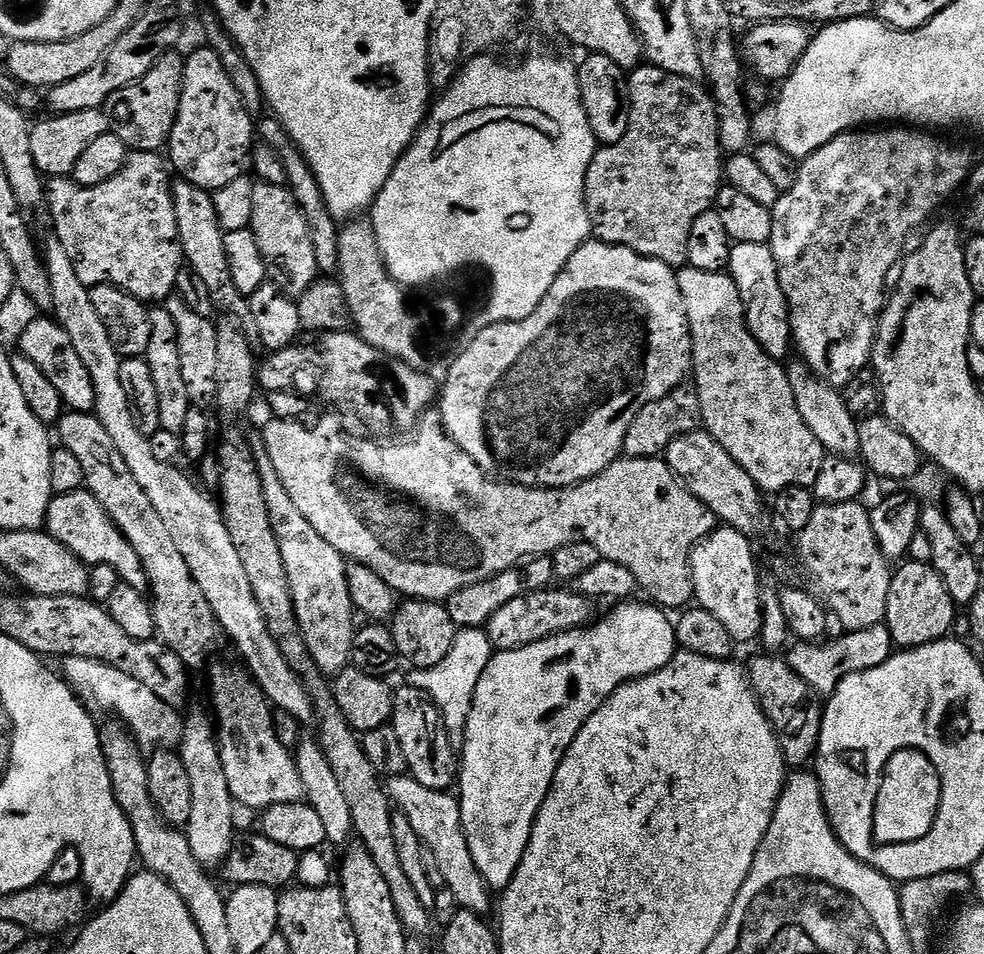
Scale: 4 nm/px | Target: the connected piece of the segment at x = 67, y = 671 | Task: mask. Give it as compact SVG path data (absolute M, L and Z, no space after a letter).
M69 656L63 664L63 679L72 685L76 695L84 701L85 705L93 709L101 708L104 712L113 712L117 716L113 717L122 722L123 727L141 749L168 750L179 745L180 736L184 732L181 713L166 702L162 702L162 698L150 694L150 690L146 690L142 682L134 682L130 674L122 674L114 670L114 666L103 664L100 660L83 660L77 656Z

